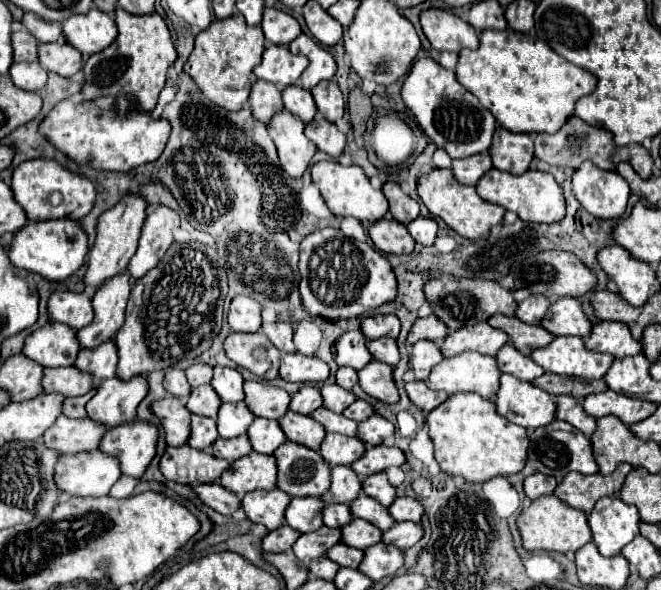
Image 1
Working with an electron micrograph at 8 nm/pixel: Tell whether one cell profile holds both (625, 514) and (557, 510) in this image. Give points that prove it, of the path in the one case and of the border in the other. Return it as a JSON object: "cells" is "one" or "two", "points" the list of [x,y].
{"cells":"two","points":[[588,514],[588,522],[592,533],[592,542]]}

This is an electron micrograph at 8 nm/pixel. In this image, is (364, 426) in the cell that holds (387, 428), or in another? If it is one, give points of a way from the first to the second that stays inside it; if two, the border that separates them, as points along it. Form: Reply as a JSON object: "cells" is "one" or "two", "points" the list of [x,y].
{"cells":"one","points":[[369,425]]}

